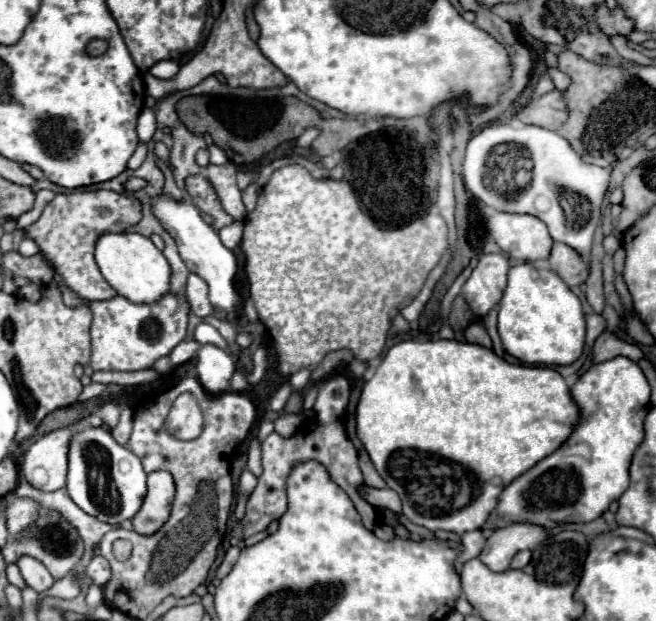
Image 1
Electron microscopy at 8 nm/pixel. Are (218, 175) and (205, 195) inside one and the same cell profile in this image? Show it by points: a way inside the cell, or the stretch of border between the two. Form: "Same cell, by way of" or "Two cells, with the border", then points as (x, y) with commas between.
Two cells, with the border (203, 173), (216, 189), (216, 194), (218, 194), (224, 210), (235, 221)

